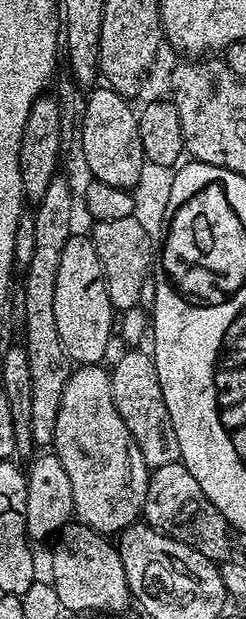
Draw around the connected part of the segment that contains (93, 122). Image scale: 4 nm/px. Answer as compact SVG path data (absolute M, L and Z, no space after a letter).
M96 85L87 92L84 124L80 127L80 151L88 166L89 176L106 185L132 189L146 162L140 136L140 120L129 100L107 85Z

